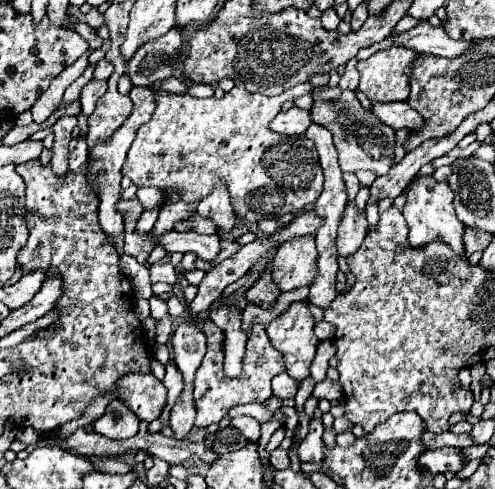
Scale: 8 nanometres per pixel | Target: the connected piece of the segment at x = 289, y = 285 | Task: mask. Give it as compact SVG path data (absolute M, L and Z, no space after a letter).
M314 235L282 243L274 255L274 283L281 292L310 286L318 273Z

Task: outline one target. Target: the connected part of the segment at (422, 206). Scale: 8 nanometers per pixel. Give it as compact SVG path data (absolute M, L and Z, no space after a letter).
M422 175L412 179L412 183L406 187L406 205L402 209L402 215L410 229L408 241L412 247L422 247L434 239L442 239L456 253L462 253L464 225L458 221L452 201L454 201L454 191L450 191L450 185L446 181L436 181L434 177L422 177Z

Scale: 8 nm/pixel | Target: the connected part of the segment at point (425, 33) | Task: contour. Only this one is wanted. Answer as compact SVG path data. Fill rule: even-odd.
M428 21L418 23L406 33L394 35L392 43L408 47L416 53L428 53L428 55L438 55L438 57L456 57L472 45L470 41L450 39L446 31L442 31L442 27L432 27Z

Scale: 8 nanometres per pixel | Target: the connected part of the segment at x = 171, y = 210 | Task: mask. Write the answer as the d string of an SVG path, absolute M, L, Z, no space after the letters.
M178 201L178 203L164 203L162 209L160 209L160 217L154 225L154 241L160 233L166 233L172 229L172 225L176 221L182 221L186 217L192 217L196 213L196 205L198 203L184 203L184 201Z

